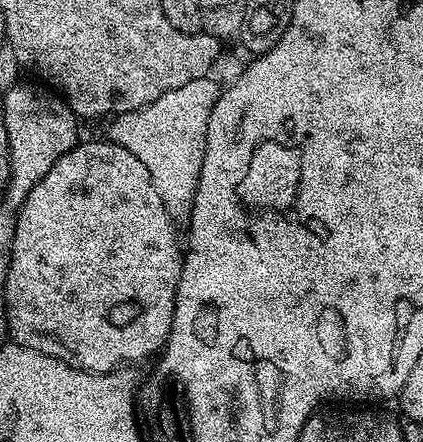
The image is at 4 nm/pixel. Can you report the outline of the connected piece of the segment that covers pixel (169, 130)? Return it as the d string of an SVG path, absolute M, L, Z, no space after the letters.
M210 76L198 77L189 83L185 83L185 87L177 87L173 99L158 97L153 99L153 103L149 103L137 111L114 114L110 118L111 126L108 127L106 133L112 143L125 147L125 151L137 155L137 159L141 159L141 163L145 163L145 167L153 179L153 187L163 191L166 190L166 185L171 185L171 197L169 192L162 192L161 203L165 203L171 220L176 223L190 222L193 203L197 195L197 183L201 179L209 115L213 111L221 92L221 85L211 80Z

